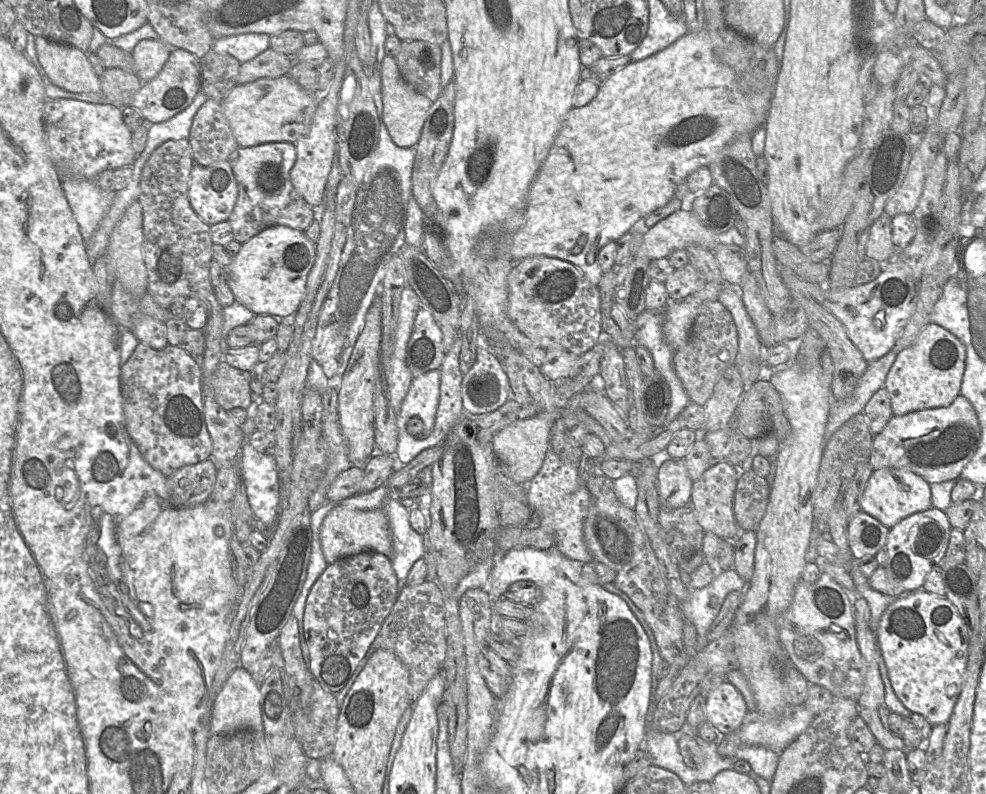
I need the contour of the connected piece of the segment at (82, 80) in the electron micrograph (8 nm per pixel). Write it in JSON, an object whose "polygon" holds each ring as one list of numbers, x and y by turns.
{"polygon":[[42,36,35,37,35,46,38,60,54,85,74,93,102,93,86,52]]}

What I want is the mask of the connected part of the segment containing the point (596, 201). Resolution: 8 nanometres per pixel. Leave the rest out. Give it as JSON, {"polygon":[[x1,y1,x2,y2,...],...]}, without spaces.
{"polygon":[[706,29,688,32,664,50,643,60,631,61,600,84,596,97,590,103,580,108,573,107,565,117,549,154,530,187,522,224,505,242,510,258,513,261,536,255,559,258,574,264,592,284,598,285,603,274,598,263,599,250,608,242,616,241,626,232,637,228,644,217,665,205,674,197,675,189,681,182,700,166,709,166,736,137,765,127,770,104,769,94,745,95,734,71,716,56]]}

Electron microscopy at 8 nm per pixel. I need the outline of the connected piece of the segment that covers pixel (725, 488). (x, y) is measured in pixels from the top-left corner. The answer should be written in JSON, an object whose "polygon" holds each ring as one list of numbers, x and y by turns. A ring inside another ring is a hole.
{"polygon":[[727,461,709,467,693,482,691,499,695,516,704,532,711,532,724,540,733,541,740,530,734,516,734,496,740,471]]}

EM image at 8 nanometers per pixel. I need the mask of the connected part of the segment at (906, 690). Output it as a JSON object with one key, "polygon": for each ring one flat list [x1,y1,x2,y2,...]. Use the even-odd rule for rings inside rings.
{"polygon":[[919,590,891,603,875,631,879,651,888,671,893,691,912,713,923,715,934,726,946,724,960,695,968,661,970,636,957,608,945,597]]}

